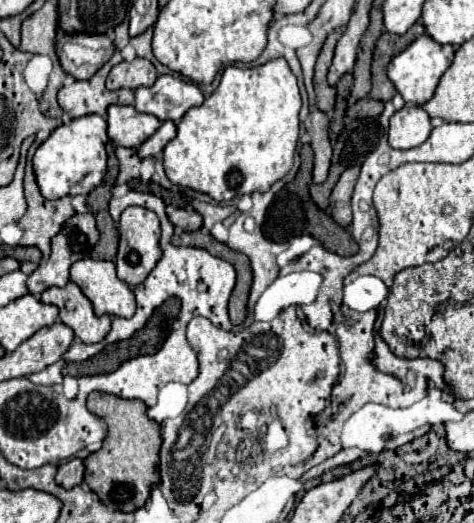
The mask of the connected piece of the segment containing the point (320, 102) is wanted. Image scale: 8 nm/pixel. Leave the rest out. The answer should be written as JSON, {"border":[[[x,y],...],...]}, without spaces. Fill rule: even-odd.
{"border":[[[335,28],[321,52],[319,52],[319,58],[317,58],[317,64],[315,64],[315,78],[313,78],[313,84],[315,84],[315,100],[317,100],[317,108],[323,110],[323,112],[331,112],[333,106],[335,106],[335,88],[331,88],[327,84],[327,70],[329,70],[329,62],[333,58],[333,50],[335,50],[335,44],[339,40],[339,36],[343,34],[343,28]]]}

